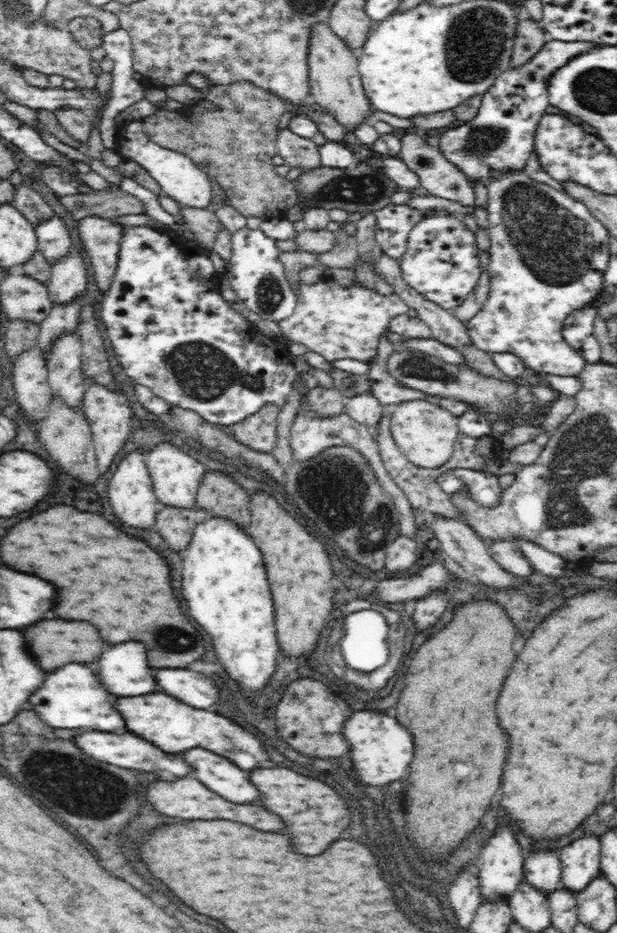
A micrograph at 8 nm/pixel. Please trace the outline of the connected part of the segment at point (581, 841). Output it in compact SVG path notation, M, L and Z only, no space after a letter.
M582 836L559 851L562 865L562 883L577 894L586 888L601 872L600 838Z

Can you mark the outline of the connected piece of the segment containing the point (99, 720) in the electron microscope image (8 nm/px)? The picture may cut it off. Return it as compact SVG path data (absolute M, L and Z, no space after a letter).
M68 664L68 668L60 668L48 674L44 688L36 696L32 696L32 706L36 708L38 716L54 726L54 728L82 728L82 730L100 730L100 732L118 732L126 730L126 722L120 712L114 708L116 696L106 690L100 682L96 672L90 666L82 664Z

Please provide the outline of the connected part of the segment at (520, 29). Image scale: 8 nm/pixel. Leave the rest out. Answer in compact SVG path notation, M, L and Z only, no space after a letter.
M531 18L518 19L513 40L511 68L514 70L516 67L522 67L523 64L534 58L549 39L540 23L536 23Z

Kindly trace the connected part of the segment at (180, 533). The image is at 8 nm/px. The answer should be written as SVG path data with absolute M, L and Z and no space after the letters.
M165 505L156 518L156 528L174 550L184 550L190 544L196 525L208 520L210 516L208 511L197 507L183 509Z

